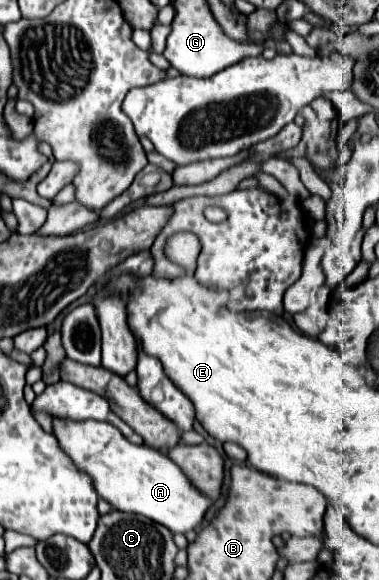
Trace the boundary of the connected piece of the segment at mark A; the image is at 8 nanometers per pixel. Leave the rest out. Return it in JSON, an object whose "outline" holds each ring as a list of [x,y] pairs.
{"outline":[[[52,419],[52,433],[58,445],[72,463],[90,475],[98,495],[112,505],[112,509],[138,513],[156,523],[162,523],[172,533],[186,533],[196,529],[212,501],[190,485],[186,475],[158,449],[146,445],[132,445],[114,425],[104,421],[66,421]]]}

